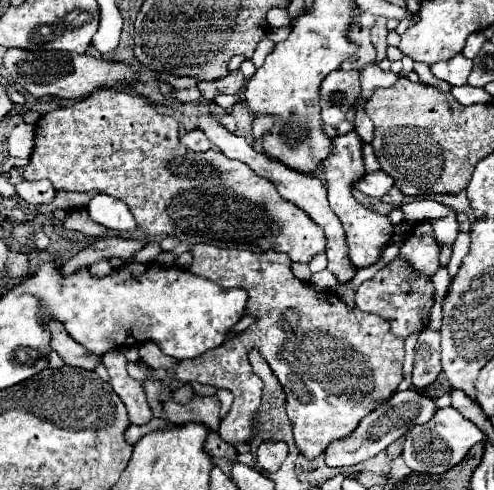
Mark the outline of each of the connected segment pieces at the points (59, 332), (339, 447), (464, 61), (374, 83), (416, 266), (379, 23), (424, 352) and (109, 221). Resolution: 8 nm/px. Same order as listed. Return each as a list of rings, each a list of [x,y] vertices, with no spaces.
[[[49,319],[47,321],[47,327],[51,331],[51,349],[59,353],[59,357],[71,365],[71,367],[81,367],[81,369],[93,369],[101,357],[97,355],[91,355],[89,351],[85,351],[77,341],[73,341],[69,337],[69,333],[65,331],[63,323],[57,321],[57,319]]]
[[[415,389],[397,391],[385,405],[379,405],[375,411],[365,415],[361,419],[361,423],[357,425],[357,429],[349,437],[333,441],[325,449],[325,463],[329,467],[351,467],[365,459],[371,459],[379,451],[383,451],[389,443],[399,439],[405,431],[409,431],[413,425],[427,423],[433,417],[433,413],[435,413],[435,399],[431,399],[423,393],[417,393]]]
[[[463,53],[447,59],[447,61],[439,61],[435,65],[431,65],[431,71],[437,79],[447,81],[449,85],[465,85],[471,73],[473,61],[467,59]]]
[[[371,63],[361,71],[361,99],[369,99],[377,87],[391,87],[401,79],[399,73],[383,71],[379,65]]]
[[[423,219],[413,227],[411,235],[403,241],[399,249],[399,257],[405,259],[411,265],[411,269],[421,277],[431,279],[437,273],[439,249],[433,235],[431,219]]]
[[[377,17],[373,29],[371,29],[371,41],[377,49],[377,63],[385,59],[385,49],[387,49],[387,19],[385,17]]]
[[[423,329],[419,333],[419,339],[415,345],[415,367],[413,367],[413,387],[415,389],[423,389],[431,385],[441,373],[439,343],[441,343],[441,335],[437,331]]]
[[[105,193],[95,195],[89,201],[87,211],[89,211],[89,215],[95,223],[99,223],[107,229],[121,231],[121,233],[133,233],[137,229],[135,217],[131,215],[129,207],[123,201],[119,201],[115,197],[109,197]]]

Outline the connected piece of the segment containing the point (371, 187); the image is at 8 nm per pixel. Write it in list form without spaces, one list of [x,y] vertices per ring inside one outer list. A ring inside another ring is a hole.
[[[373,171],[373,173],[365,173],[359,181],[355,181],[355,189],[359,189],[361,193],[369,195],[369,197],[383,197],[389,189],[393,187],[393,179],[383,173],[383,171]]]

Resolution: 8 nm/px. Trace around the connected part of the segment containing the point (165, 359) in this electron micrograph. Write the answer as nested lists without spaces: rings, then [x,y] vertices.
[[[155,341],[141,343],[139,345],[139,355],[153,369],[173,369],[177,365],[177,359],[173,359],[169,355],[163,355],[163,351],[159,349],[159,345]]]

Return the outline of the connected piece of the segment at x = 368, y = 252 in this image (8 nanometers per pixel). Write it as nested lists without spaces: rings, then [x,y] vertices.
[[[351,131],[351,133],[345,133],[341,137],[335,137],[333,151],[331,151],[329,157],[323,159],[323,167],[325,167],[325,181],[327,181],[329,205],[331,205],[333,213],[343,223],[343,229],[345,229],[345,235],[347,235],[347,251],[349,251],[351,263],[355,267],[373,265],[381,257],[381,251],[387,245],[387,241],[391,239],[393,225],[391,225],[391,221],[385,215],[379,215],[375,211],[365,209],[351,195],[353,181],[359,179],[361,173],[365,173],[363,157],[361,157],[361,139],[359,139],[359,135],[355,131]]]

